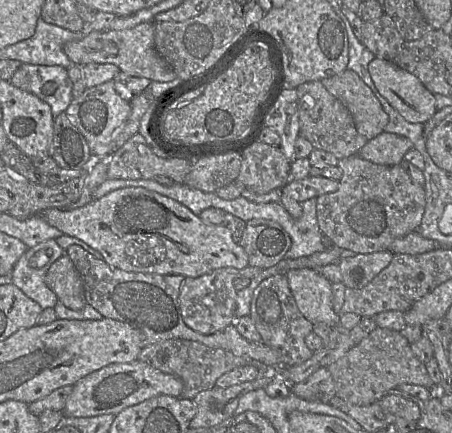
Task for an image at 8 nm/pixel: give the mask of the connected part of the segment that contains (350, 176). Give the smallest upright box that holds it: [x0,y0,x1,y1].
[316,154,425,254]

